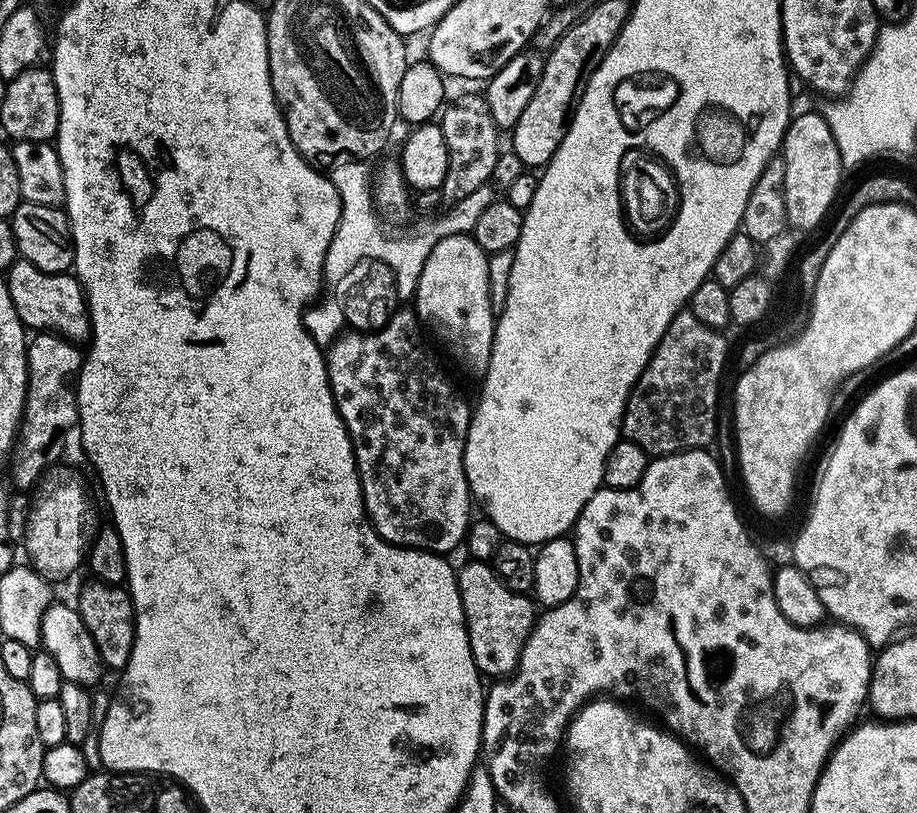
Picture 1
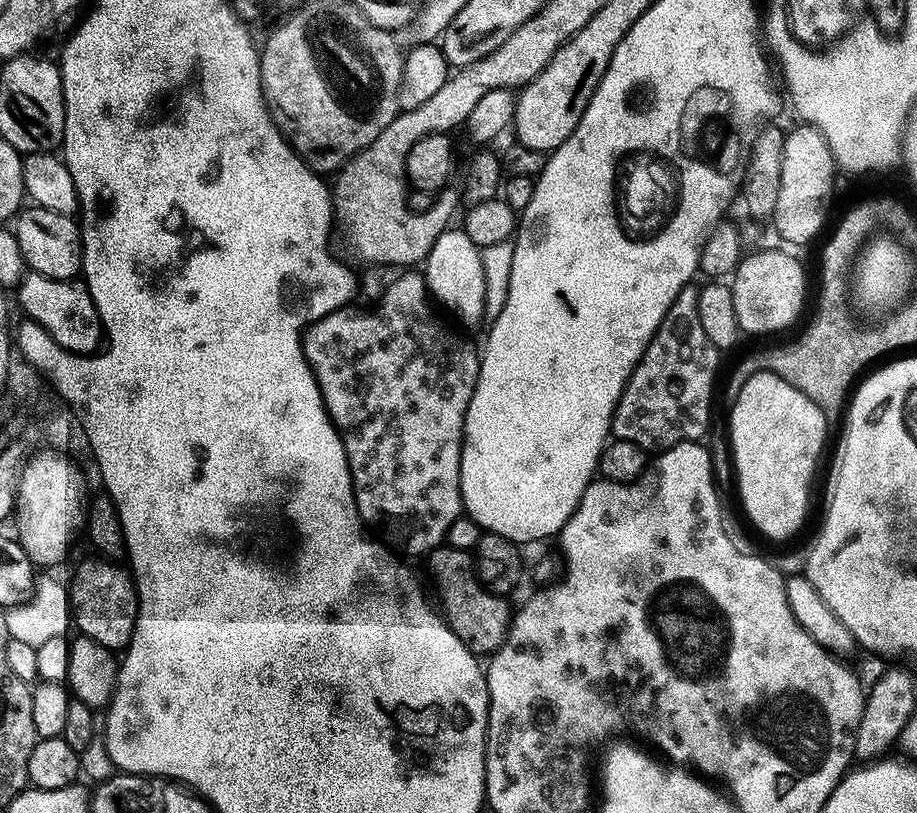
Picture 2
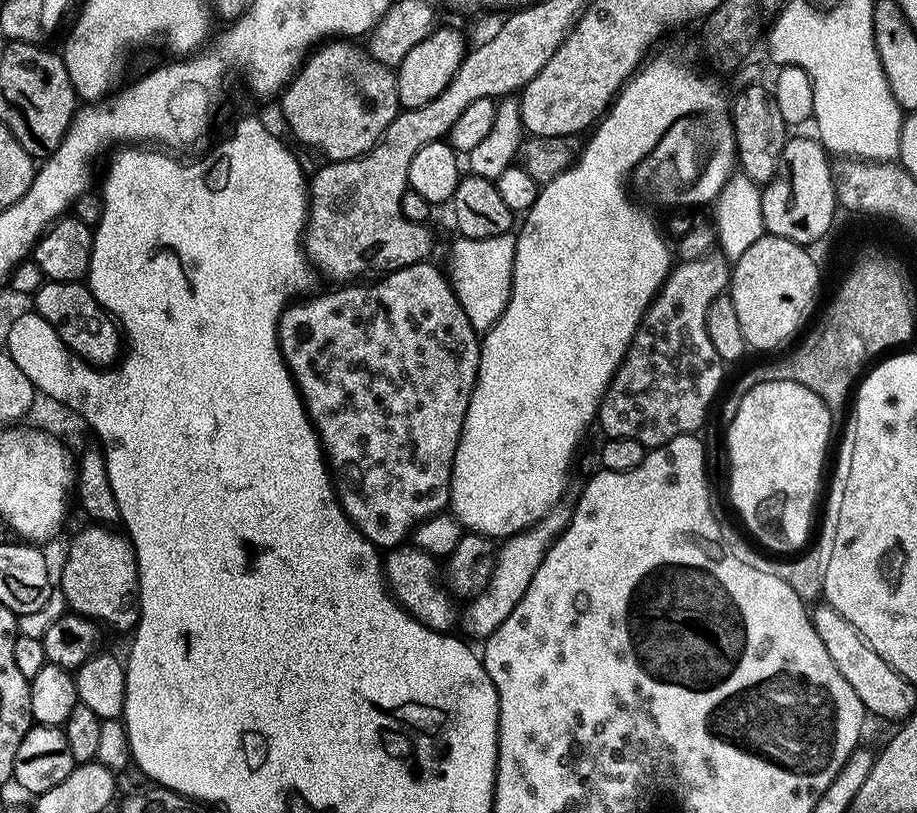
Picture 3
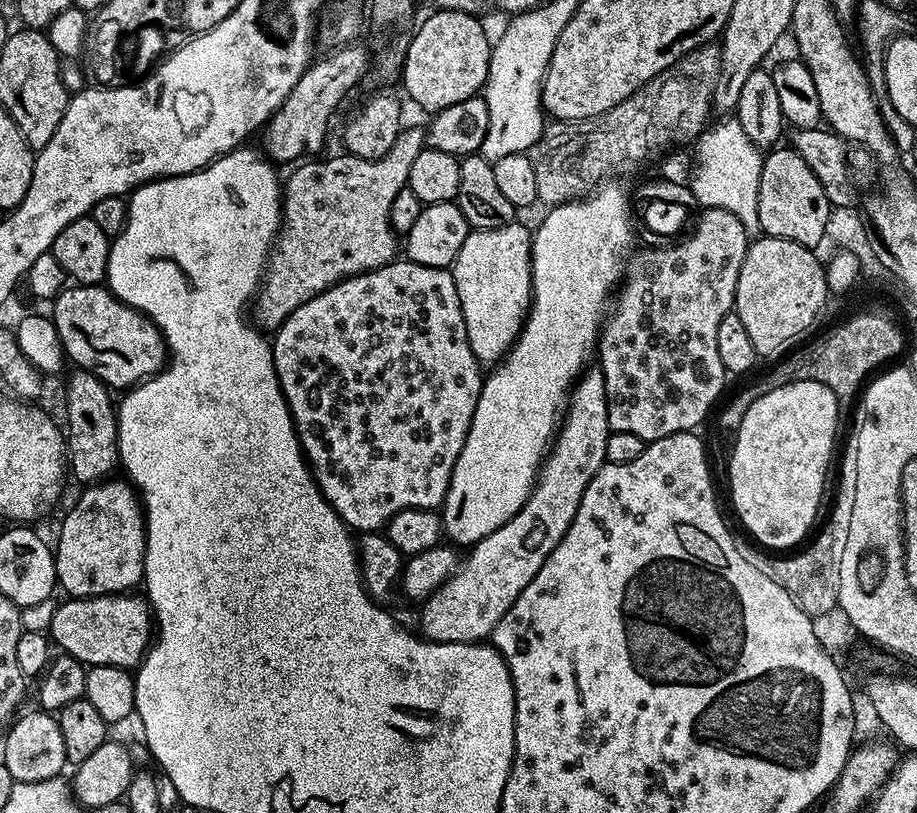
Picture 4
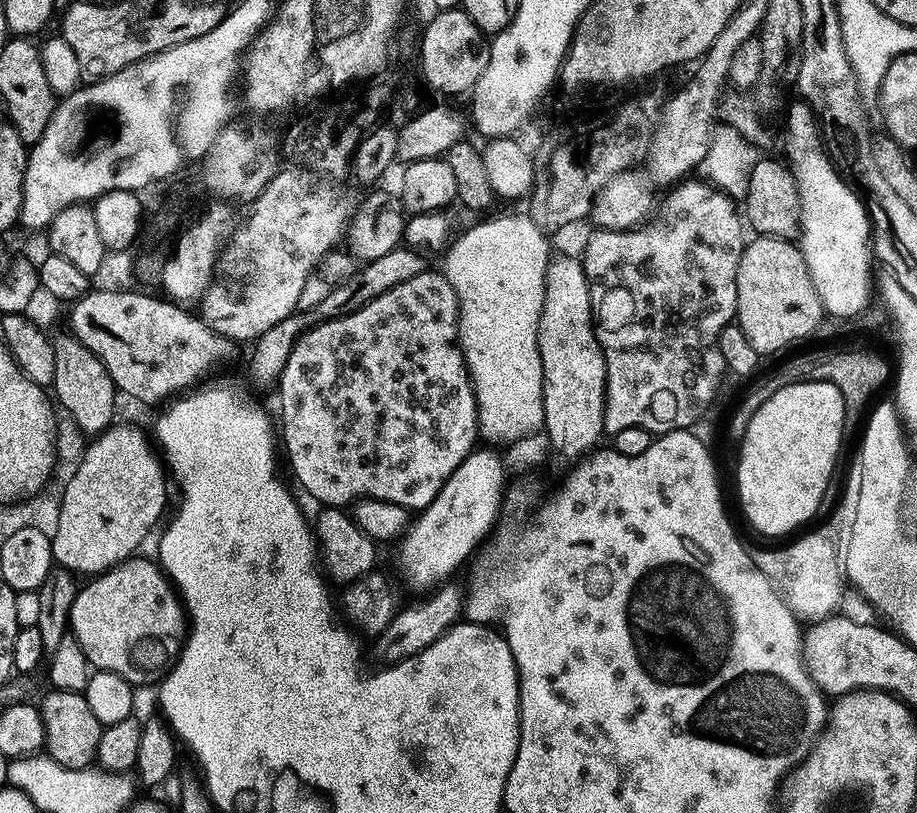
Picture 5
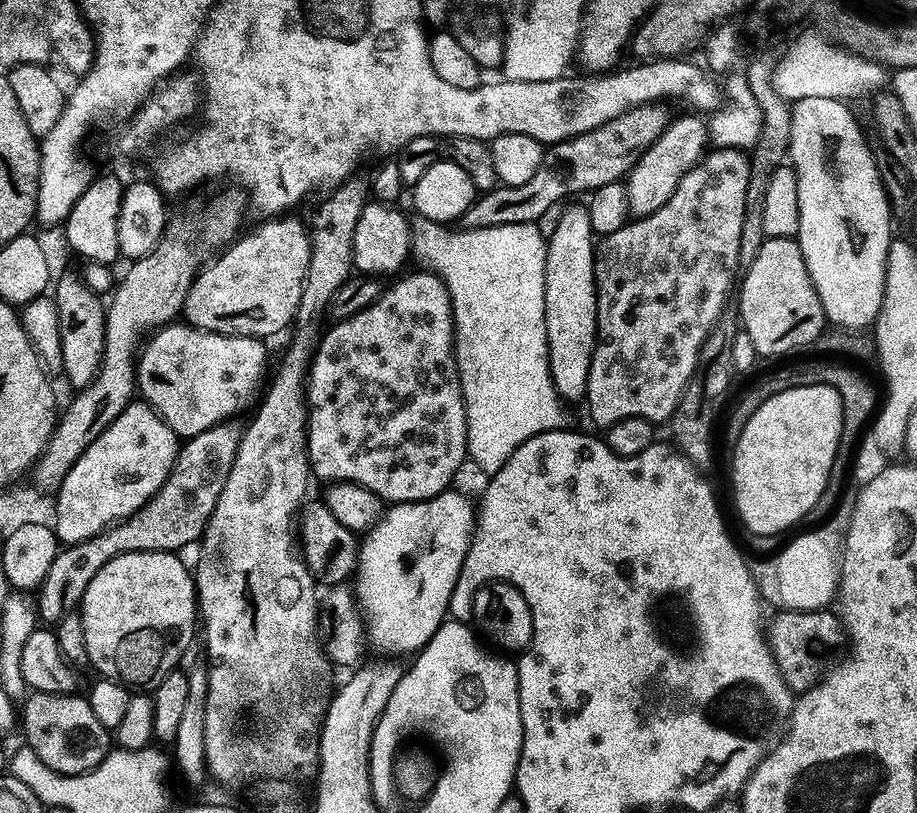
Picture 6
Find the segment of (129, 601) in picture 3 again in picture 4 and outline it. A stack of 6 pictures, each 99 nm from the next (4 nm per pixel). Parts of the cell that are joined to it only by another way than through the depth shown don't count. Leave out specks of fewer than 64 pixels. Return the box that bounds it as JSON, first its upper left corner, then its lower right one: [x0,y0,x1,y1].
[54,479,146,598]

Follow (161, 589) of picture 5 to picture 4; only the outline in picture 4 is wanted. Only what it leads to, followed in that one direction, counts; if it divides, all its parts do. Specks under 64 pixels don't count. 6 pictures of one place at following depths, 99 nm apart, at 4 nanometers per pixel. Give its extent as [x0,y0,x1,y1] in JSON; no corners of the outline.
[50,594,154,670]

